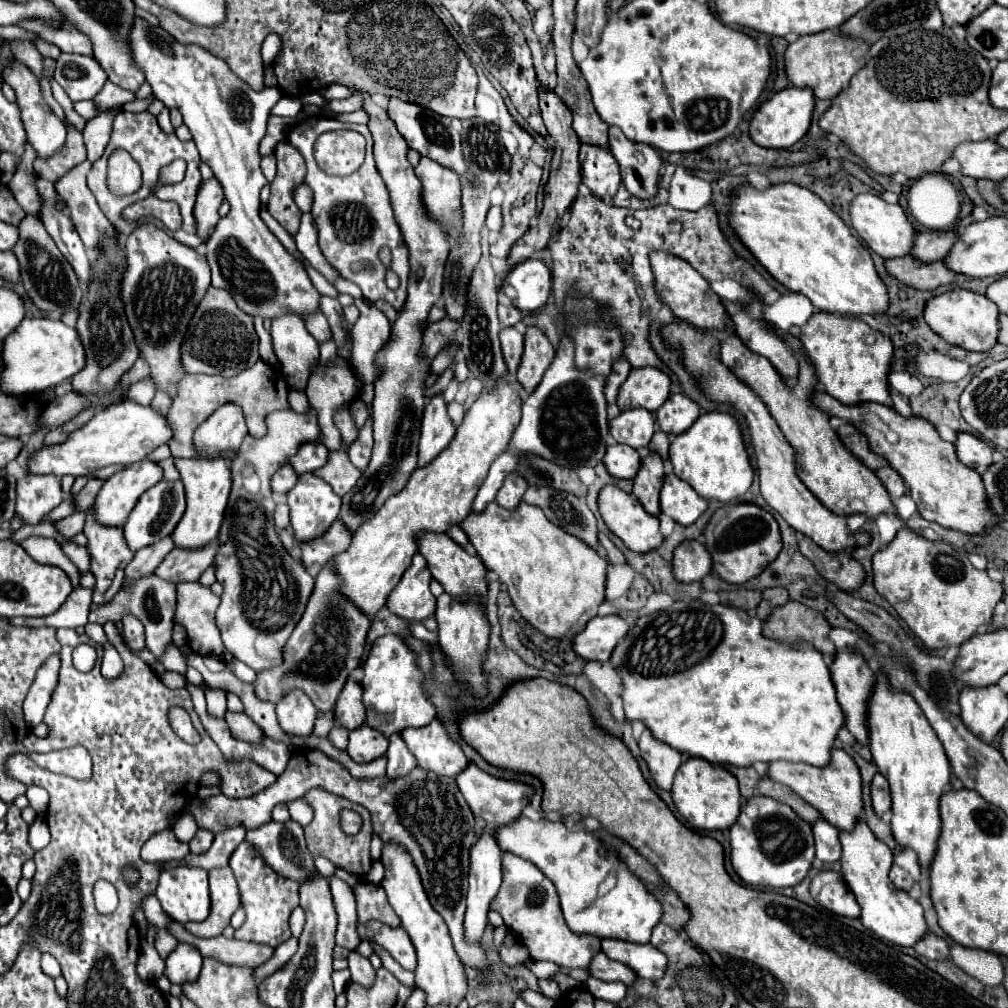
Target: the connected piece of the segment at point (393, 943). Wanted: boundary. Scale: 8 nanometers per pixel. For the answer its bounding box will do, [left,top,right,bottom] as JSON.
[358,923,416,971]

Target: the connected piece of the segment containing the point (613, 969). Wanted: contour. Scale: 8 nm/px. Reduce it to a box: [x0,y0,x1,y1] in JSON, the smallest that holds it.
[588,953,640,987]

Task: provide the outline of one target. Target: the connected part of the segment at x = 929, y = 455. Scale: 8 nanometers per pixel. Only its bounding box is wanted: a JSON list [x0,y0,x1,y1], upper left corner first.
[812,391,998,535]

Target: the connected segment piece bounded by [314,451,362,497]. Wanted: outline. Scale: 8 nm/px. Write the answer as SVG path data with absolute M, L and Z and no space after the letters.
M330 451L328 463L324 467L316 469L314 475L320 475L336 491L336 495L342 497L354 487L354 483L360 479L362 471L358 471L350 463L346 451Z

